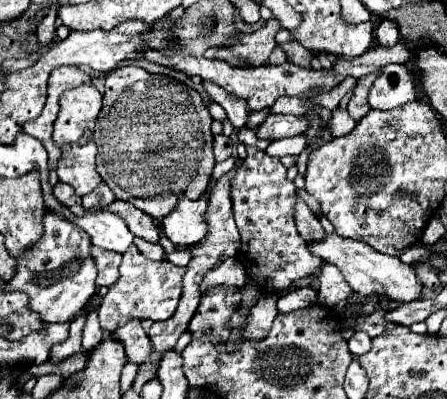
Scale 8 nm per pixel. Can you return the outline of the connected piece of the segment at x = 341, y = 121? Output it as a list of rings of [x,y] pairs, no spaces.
[[[337,107],[335,111],[331,111],[331,119],[327,123],[327,129],[331,131],[333,137],[345,137],[355,129],[355,125],[357,125],[357,121],[349,115],[349,111],[343,107]]]

